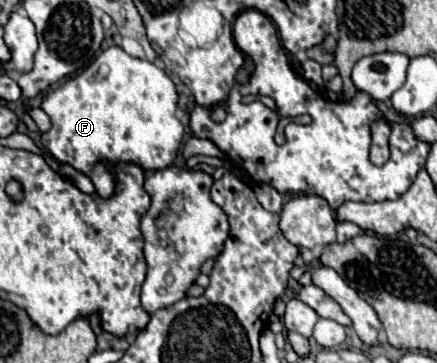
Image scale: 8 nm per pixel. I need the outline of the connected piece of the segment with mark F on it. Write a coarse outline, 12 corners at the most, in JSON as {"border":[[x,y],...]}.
{"border":[[115,45],[47,93],[41,143],[105,199],[107,161],[163,169],[171,75]]}

